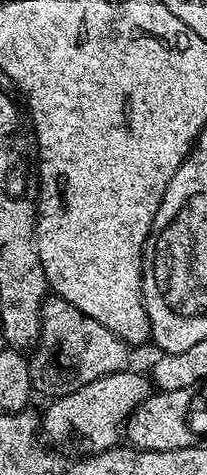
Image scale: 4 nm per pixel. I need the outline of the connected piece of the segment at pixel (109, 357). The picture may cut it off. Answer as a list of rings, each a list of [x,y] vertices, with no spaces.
[[[50,295],[41,306],[39,335],[29,362],[34,393],[42,392],[48,398],[66,396],[79,390],[79,386],[87,386],[87,382],[126,371],[130,367],[129,352],[130,345],[107,330],[103,322],[87,318],[62,296]]]

